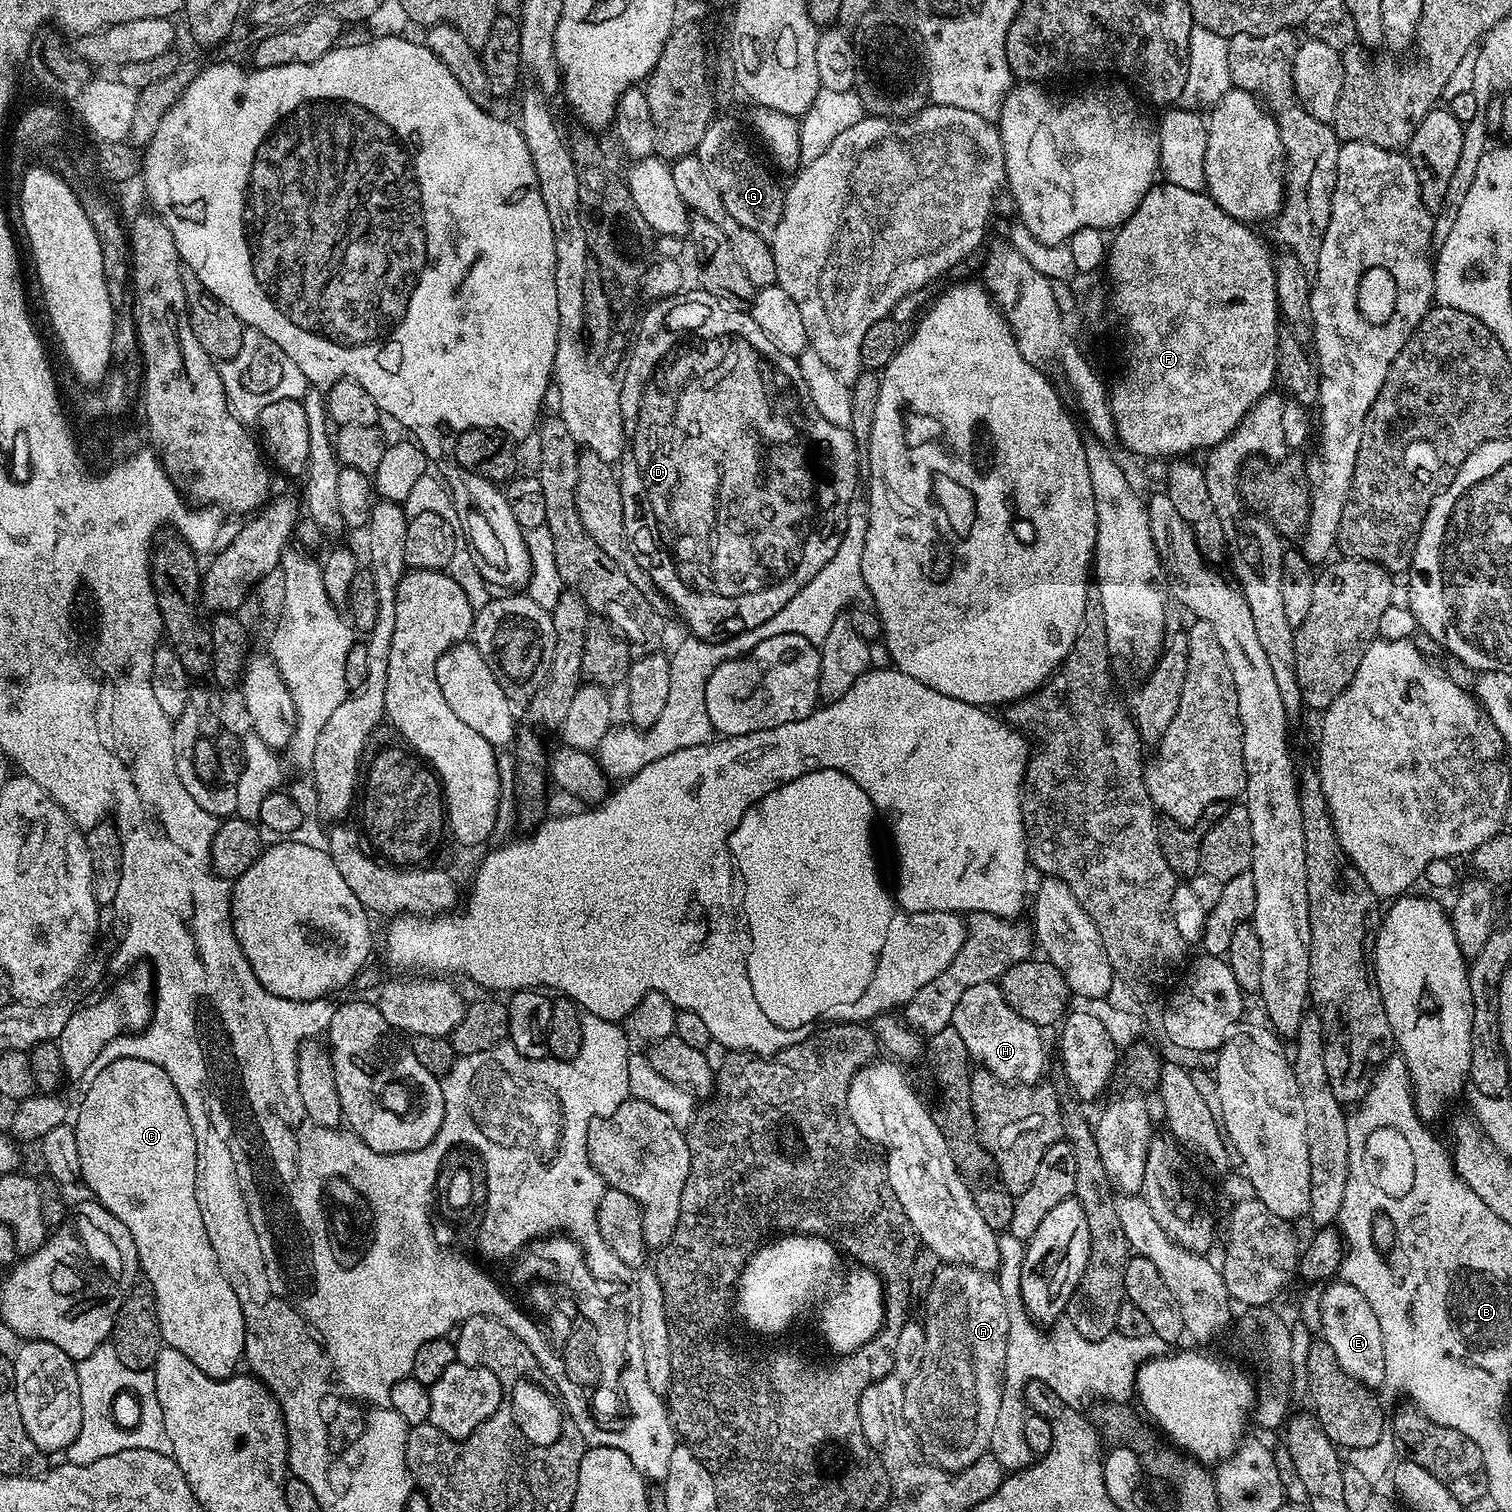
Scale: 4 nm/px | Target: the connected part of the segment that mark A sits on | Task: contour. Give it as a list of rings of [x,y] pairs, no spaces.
[[[944,1264],[936,1272],[932,1285],[928,1288],[928,1317],[922,1320],[926,1330],[926,1355],[922,1357],[922,1366],[912,1376],[907,1377],[904,1386],[904,1417],[908,1419],[920,1443],[920,1450],[931,1463],[948,1472],[961,1472],[978,1458],[982,1458],[990,1449],[990,1438],[998,1417],[999,1403],[1002,1402],[1004,1388],[1004,1363],[1006,1362],[1006,1336],[1010,1325],[1007,1322],[1005,1299],[995,1275],[968,1268],[965,1264]]]

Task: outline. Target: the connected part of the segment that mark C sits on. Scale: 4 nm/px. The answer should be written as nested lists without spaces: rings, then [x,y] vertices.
[[[118,1058],[118,1062],[110,1062],[83,1089],[84,1097],[80,1100],[80,1109],[74,1112],[74,1127],[78,1144],[78,1158],[80,1159],[80,1180],[88,1183],[88,1188],[96,1203],[101,1204],[114,1218],[118,1218],[130,1230],[130,1238],[134,1238],[134,1246],[138,1250],[140,1271],[143,1279],[154,1290],[156,1295],[156,1313],[160,1323],[160,1339],[165,1345],[179,1350],[206,1374],[215,1380],[227,1380],[237,1375],[239,1364],[242,1364],[244,1354],[244,1315],[242,1306],[238,1302],[238,1294],[234,1294],[234,1286],[222,1274],[222,1266],[218,1262],[218,1254],[214,1254],[214,1246],[210,1246],[210,1238],[206,1234],[206,1226],[202,1223],[202,1210],[198,1210],[196,1197],[196,1163],[198,1162],[198,1146],[194,1142],[194,1126],[190,1126],[190,1114],[186,1114],[186,1106],[182,1106],[182,1098],[178,1090],[174,1090],[174,1082],[162,1070],[162,1066],[154,1066],[154,1062],[146,1062],[142,1058]]]

